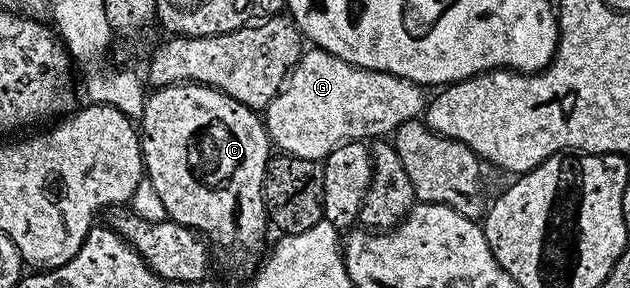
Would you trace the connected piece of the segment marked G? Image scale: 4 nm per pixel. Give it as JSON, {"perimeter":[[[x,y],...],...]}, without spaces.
{"perimeter":[[[314,46],[303,51],[276,98],[272,98],[272,102],[264,109],[266,133],[270,136],[271,145],[279,153],[322,162],[329,152],[341,144],[348,144],[351,140],[365,141],[366,136],[382,138],[393,133],[404,122],[419,119],[428,103],[428,96],[422,92],[425,91],[421,84],[414,84],[411,80],[387,72],[357,68],[355,64],[344,62]]]}

